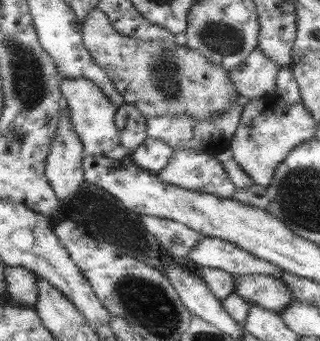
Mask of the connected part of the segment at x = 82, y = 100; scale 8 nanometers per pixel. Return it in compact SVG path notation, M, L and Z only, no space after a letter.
M61 77L59 87L64 98L63 103L67 105L69 115L72 116L72 127L82 141L85 155L103 156L105 152L120 145L115 122L115 112L118 106L109 99L109 96L106 96L105 92L102 92L100 87L87 78L70 77Z

